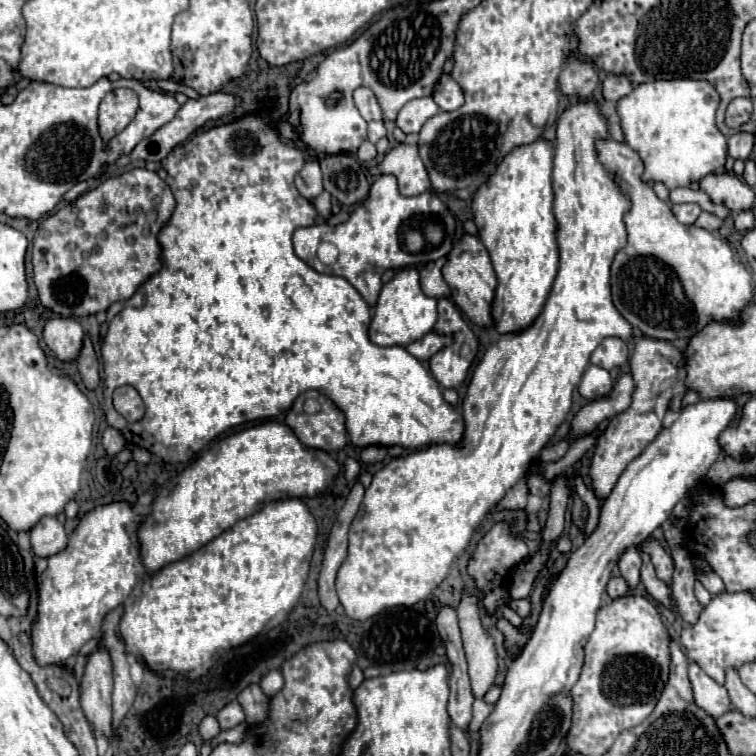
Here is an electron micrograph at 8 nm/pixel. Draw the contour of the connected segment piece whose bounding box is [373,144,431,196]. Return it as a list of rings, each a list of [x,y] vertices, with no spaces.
[[[397,144],[385,154],[385,160],[373,168],[375,176],[393,174],[403,196],[417,196],[431,188],[427,170],[417,154],[417,146]]]

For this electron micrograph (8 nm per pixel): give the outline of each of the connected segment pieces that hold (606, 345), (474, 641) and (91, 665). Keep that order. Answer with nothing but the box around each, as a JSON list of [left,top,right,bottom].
[[591,338,629,368],[459,594,497,698],[81,648,113,738]]

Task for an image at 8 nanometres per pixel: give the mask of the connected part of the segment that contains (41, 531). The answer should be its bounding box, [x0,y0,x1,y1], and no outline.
[29,518,67,558]

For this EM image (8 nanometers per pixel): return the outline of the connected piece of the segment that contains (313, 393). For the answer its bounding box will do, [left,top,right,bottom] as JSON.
[285,390,347,452]

